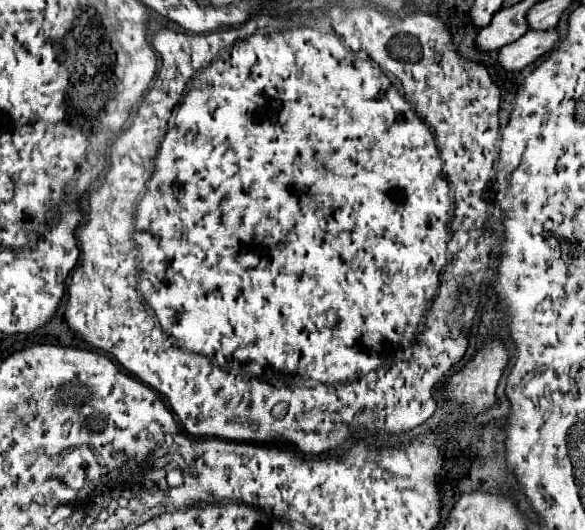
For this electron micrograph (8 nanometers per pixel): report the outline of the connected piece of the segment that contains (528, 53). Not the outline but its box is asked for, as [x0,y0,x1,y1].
[500,29,558,71]

